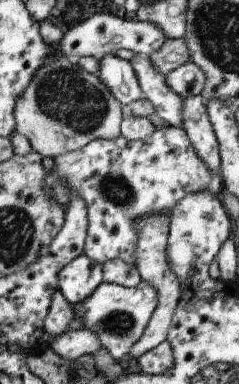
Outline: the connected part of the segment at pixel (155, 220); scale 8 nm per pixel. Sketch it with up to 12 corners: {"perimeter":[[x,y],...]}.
{"perimeter":[[168,214],[137,220],[134,265],[157,302],[131,358],[166,340],[179,283],[165,258]]}

